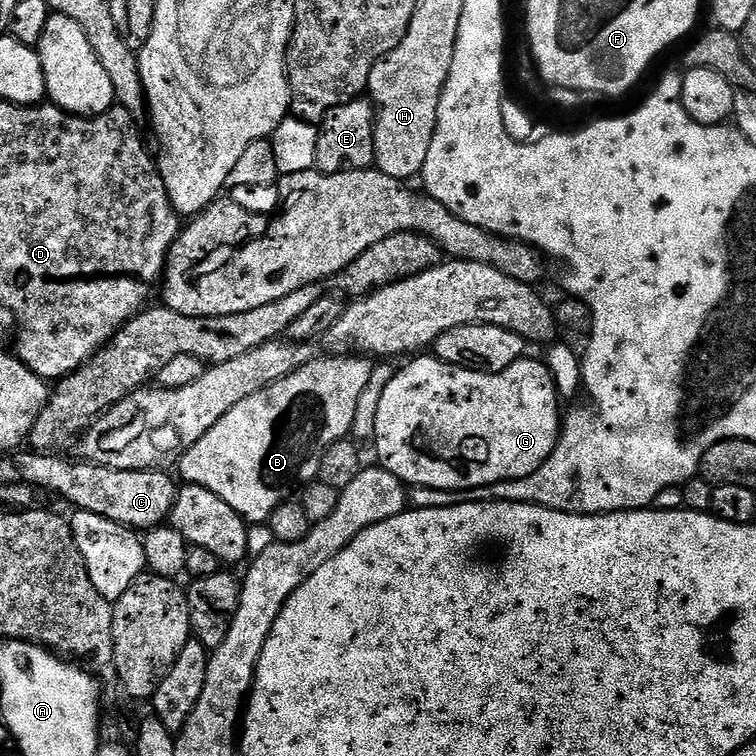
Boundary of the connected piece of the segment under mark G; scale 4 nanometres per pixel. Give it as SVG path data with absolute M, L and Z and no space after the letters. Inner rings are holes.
M420 354L409 359L407 361L409 364L396 371L394 378L390 378L390 386L386 386L386 391L382 393L382 398L378 401L378 422L374 422L374 430L376 431L374 445L376 444L376 456L380 459L377 460L379 467L384 468L390 474L394 474L406 486L446 490L450 494L456 494L456 492L468 494L473 488L489 488L491 484L507 484L509 480L521 480L530 474L534 474L534 470L538 470L538 466L542 466L542 462L546 462L546 458L550 458L554 446L560 441L560 429L562 427L560 403L562 403L562 397L556 390L556 383L550 374L547 363L543 359L528 359L522 358L518 362L514 362L514 366L510 366L501 372L466 370L442 362L432 354Z

